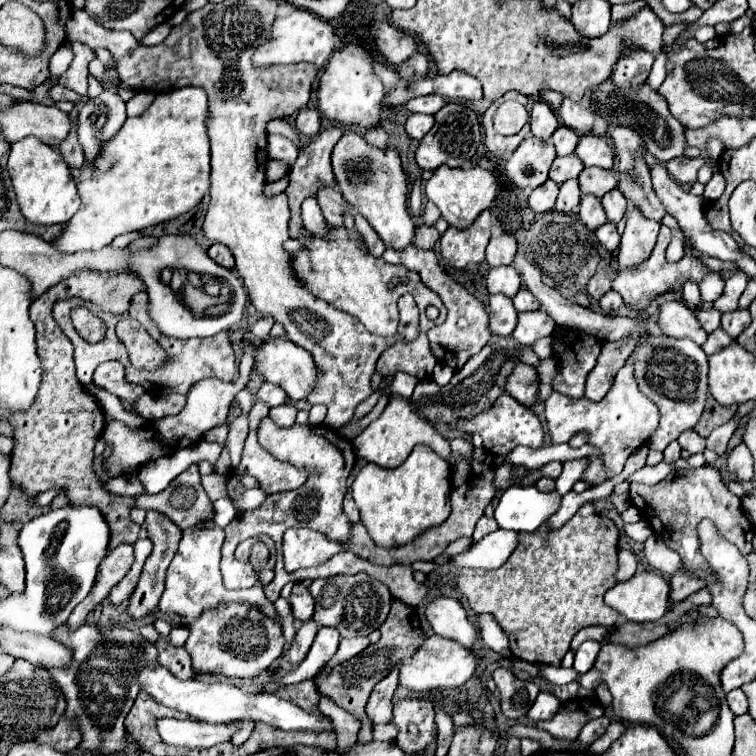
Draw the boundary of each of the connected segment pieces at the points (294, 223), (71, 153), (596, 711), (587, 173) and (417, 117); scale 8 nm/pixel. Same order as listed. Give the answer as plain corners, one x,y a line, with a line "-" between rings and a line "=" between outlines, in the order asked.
329,126
329,128
321,130
309,144
305,144
305,146
299,148
297,162
291,166
291,172
289,172
291,182
289,182
289,186
285,190
285,194
289,198
289,208
291,208
291,222
289,222
289,234
291,234
291,238
299,238
303,234
303,224
301,224
301,214
299,214
301,202
307,196
315,196
319,186
323,186
323,184
335,184
335,176
333,176
333,168
331,168
331,150
339,142
341,136
343,136
343,128
=
73,124
73,128
71,128
71,132
67,134
67,140
63,140
63,144
59,146
59,152
63,154
65,162
67,162
71,168
81,168
81,166
83,166
85,156
83,156
83,148
81,148
81,144
79,144
79,140
77,140
77,128
75,128
75,124
=
595,696
575,698
575,700
569,700
569,702
561,704
559,712
551,720
537,722
535,726
541,728
541,730
547,730
553,738
577,740
581,728
589,720
603,716
603,712
605,712
605,708
601,706
601,702
=
583,168
579,176
579,186
583,194
593,194
601,198
603,194
617,188
617,172
603,168
=
411,114
405,122
407,134
415,140
421,140
425,136
425,132
431,130
431,126
433,126
433,116
429,116
429,114

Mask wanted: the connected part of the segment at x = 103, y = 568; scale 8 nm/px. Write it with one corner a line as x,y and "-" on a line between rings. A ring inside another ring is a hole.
119,544
105,556
105,560
99,566
95,586
91,588
89,596
75,608
75,612
67,620
67,624
73,630
79,628
81,624
85,624
87,614
107,598
107,592
111,592
111,588
115,584
119,584
123,580
123,576
129,572
131,564
133,564
133,546
131,544

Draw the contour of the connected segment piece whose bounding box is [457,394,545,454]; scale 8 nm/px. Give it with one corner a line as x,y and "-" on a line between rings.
501,394
499,400
495,400
495,404
487,412
481,412
479,416
475,416
471,420
459,420
457,426
461,430
465,430
467,434
477,432
483,438
485,450
491,454
507,454
515,446
541,448
543,446
543,434
545,434
539,418
527,406
517,404
517,400
511,398
509,394

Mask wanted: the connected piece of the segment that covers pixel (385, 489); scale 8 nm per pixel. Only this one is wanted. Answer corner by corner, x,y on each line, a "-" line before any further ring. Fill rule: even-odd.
415,446
409,458
393,470
381,468
377,464
365,464
351,484
353,498
361,512
361,524
381,548
409,544
427,528
443,524
451,512
449,490
451,468
427,446

